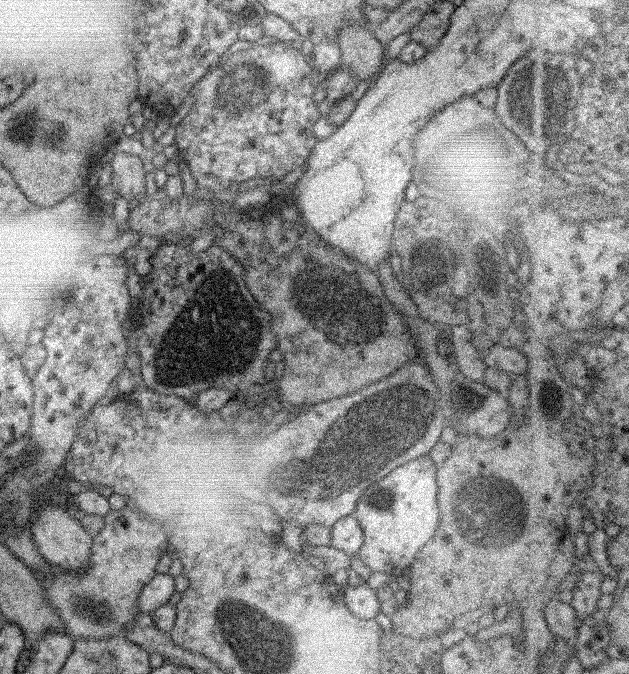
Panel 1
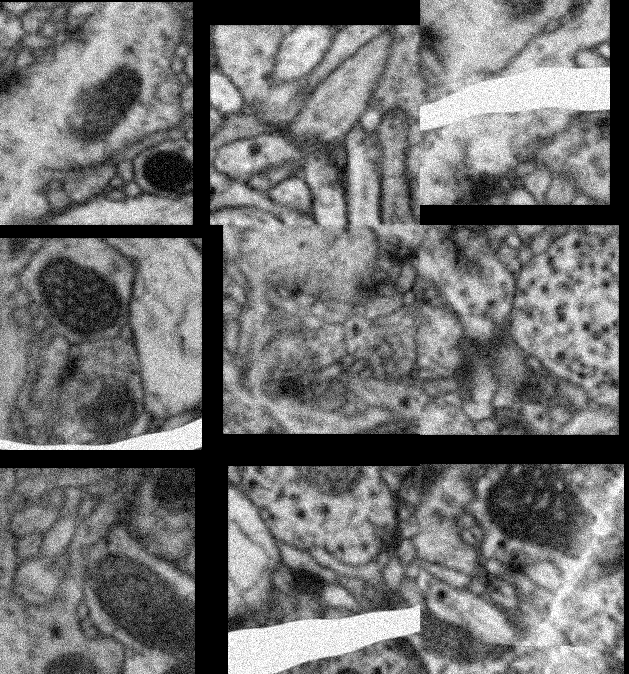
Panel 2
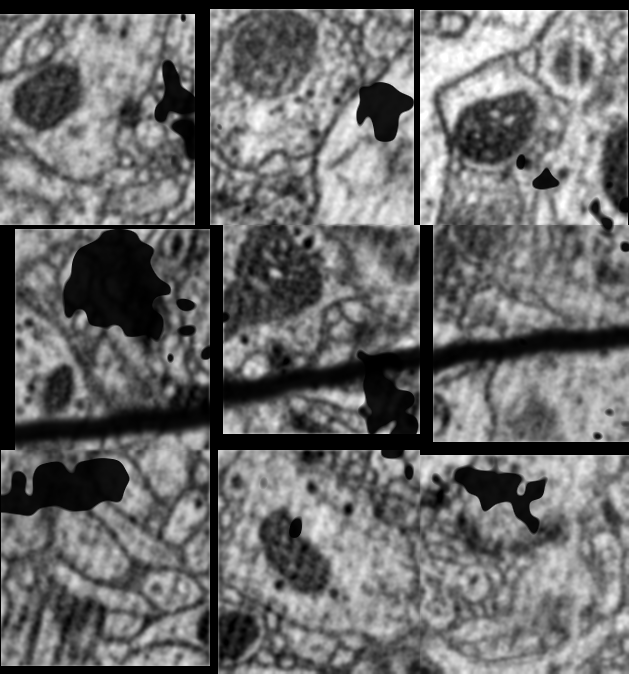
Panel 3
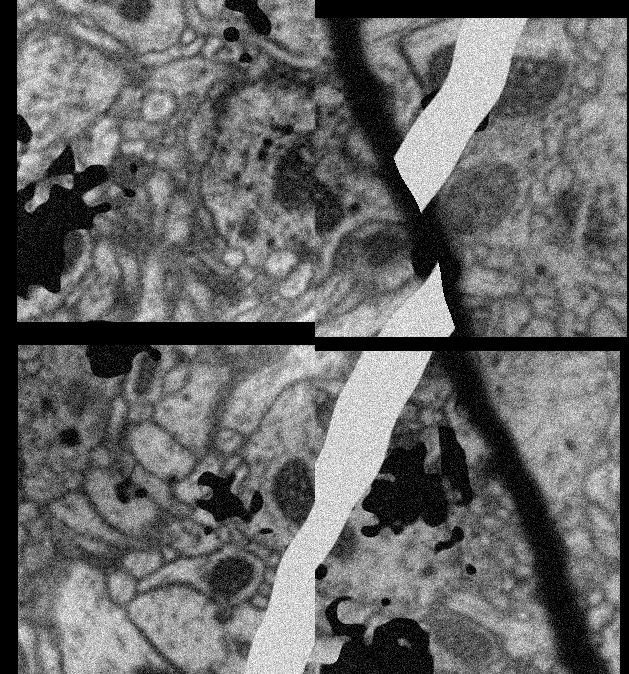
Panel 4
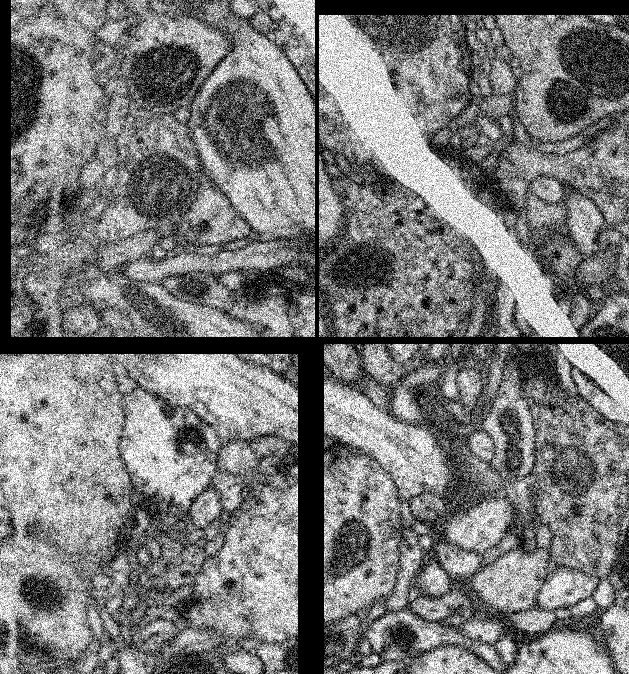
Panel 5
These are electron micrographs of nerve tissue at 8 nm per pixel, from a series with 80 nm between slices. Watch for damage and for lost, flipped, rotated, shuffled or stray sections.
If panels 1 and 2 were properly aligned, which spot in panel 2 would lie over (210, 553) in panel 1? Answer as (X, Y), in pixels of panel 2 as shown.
(144, 28)

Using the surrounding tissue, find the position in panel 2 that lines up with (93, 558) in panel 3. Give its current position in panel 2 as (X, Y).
(317, 125)

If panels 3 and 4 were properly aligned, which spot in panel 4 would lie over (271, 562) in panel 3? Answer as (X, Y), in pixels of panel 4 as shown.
(282, 509)

